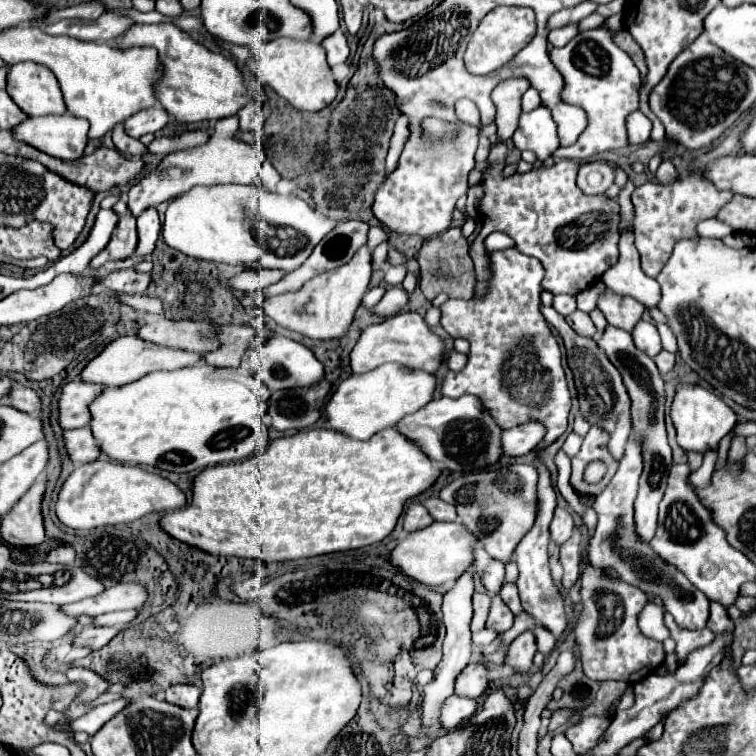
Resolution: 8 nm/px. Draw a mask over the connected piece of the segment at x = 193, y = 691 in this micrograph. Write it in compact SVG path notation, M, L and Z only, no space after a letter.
M172 685L168 687L166 691L166 701L168 703L174 703L174 705L180 705L180 707L196 707L198 705L198 699L200 699L200 689L194 687L194 685Z

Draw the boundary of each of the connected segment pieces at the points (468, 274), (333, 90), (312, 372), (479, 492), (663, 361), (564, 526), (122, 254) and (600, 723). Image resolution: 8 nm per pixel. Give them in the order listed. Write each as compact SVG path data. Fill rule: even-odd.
M452 227L438 237L426 239L418 253L418 261L420 261L420 289L428 301L432 301L438 293L448 293L454 299L474 297L474 289L476 289L474 263L468 255L468 245L460 229Z
M276 39L252 47L256 59L256 77L272 87L280 97L300 111L320 111L330 105L338 93L334 75L326 63L326 51L320 43L298 39Z
M274 335L272 339L268 339L268 343L264 347L258 349L248 349L246 351L246 361L250 363L250 369L254 371L254 375L274 393L280 389L292 389L292 387L310 387L320 383L320 379L324 379L324 365L314 357L314 353L304 347L302 343L296 343L288 337L280 337Z
M514 463L494 471L474 471L458 477L440 491L440 499L456 505L460 521L482 541L492 559L508 563L520 539L536 521L538 475L532 465Z
M662 349L662 351L660 351L660 355L656 355L656 357L654 357L654 363L658 365L660 373L668 373L668 371L674 367L674 355L672 355L672 353L668 353L666 349Z
M556 509L556 511L554 511L552 525L550 525L552 543L558 545L558 547L560 547L562 543L566 543L566 539L572 535L572 529L574 529L572 515L570 515L566 509Z
M130 211L120 219L116 225L110 243L92 259L90 267L102 267L110 259L126 259L134 253L138 243L138 231L136 231L136 219L132 219Z
M600 715L582 717L566 727L566 739L574 745L576 753L588 755L592 751L592 747L596 747L596 743L600 743L600 737L608 729L608 725L610 725L608 717L600 717Z

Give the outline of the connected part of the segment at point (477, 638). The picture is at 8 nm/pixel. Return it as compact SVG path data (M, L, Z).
M482 629L482 631L474 633L474 635L472 635L474 649L480 649L480 647L484 647L484 645L492 643L496 637L498 637L498 633L496 633L496 631L492 631L492 629Z

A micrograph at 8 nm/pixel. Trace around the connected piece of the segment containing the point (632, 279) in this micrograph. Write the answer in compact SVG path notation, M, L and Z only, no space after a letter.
M624 229L620 237L620 259L618 263L602 275L608 289L622 295L632 295L646 307L656 307L660 301L660 285L656 279L644 275L640 267L640 255L634 247L632 229Z

